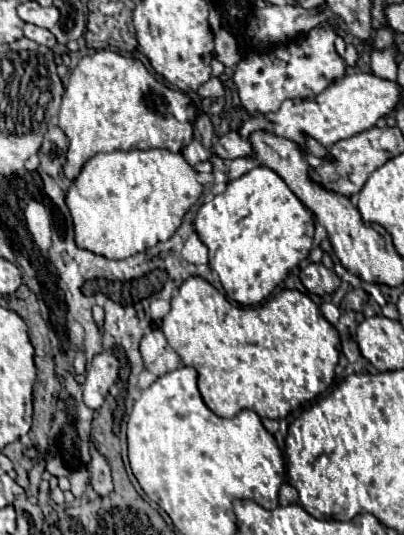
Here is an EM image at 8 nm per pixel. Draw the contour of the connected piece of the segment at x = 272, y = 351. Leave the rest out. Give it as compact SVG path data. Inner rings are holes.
M192 276L192 278L188 278L188 280L180 286L178 294L172 298L172 310L164 316L164 326L162 326L162 328L164 328L164 336L166 336L168 344L180 354L182 362L184 362L186 366L196 368L196 372L198 372L198 390L200 390L200 394L202 394L204 404L206 404L214 414L218 414L218 416L222 416L222 418L232 418L232 416L236 416L236 414L238 414L240 410L244 410L244 408L254 410L260 418L272 418L272 420L286 418L296 406L300 406L302 402L308 402L308 400L320 396L320 394L332 384L332 380L334 380L334 368L336 368L338 358L340 358L340 338L338 338L338 332L336 332L334 326L320 314L318 306L316 306L306 294L302 294L302 292L298 292L298 290L282 290L282 292L278 292L276 296L268 298L266 302L262 302L262 304L258 304L258 306L244 308L244 306L234 306L234 304L230 304L230 302L228 302L212 284L208 284L204 278Z

